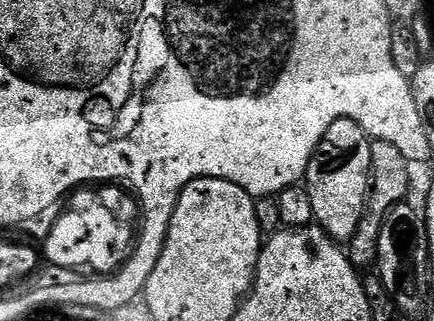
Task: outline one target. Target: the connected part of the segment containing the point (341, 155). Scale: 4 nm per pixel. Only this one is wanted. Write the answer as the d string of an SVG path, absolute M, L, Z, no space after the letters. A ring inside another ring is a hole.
M337 120L329 124L329 132L325 132L321 144L315 149L315 156L305 175L305 187L312 200L314 221L320 230L324 230L329 237L340 244L350 243L361 224L363 211L367 209L367 195L371 185L371 144L372 139L367 137L361 124L353 120Z

